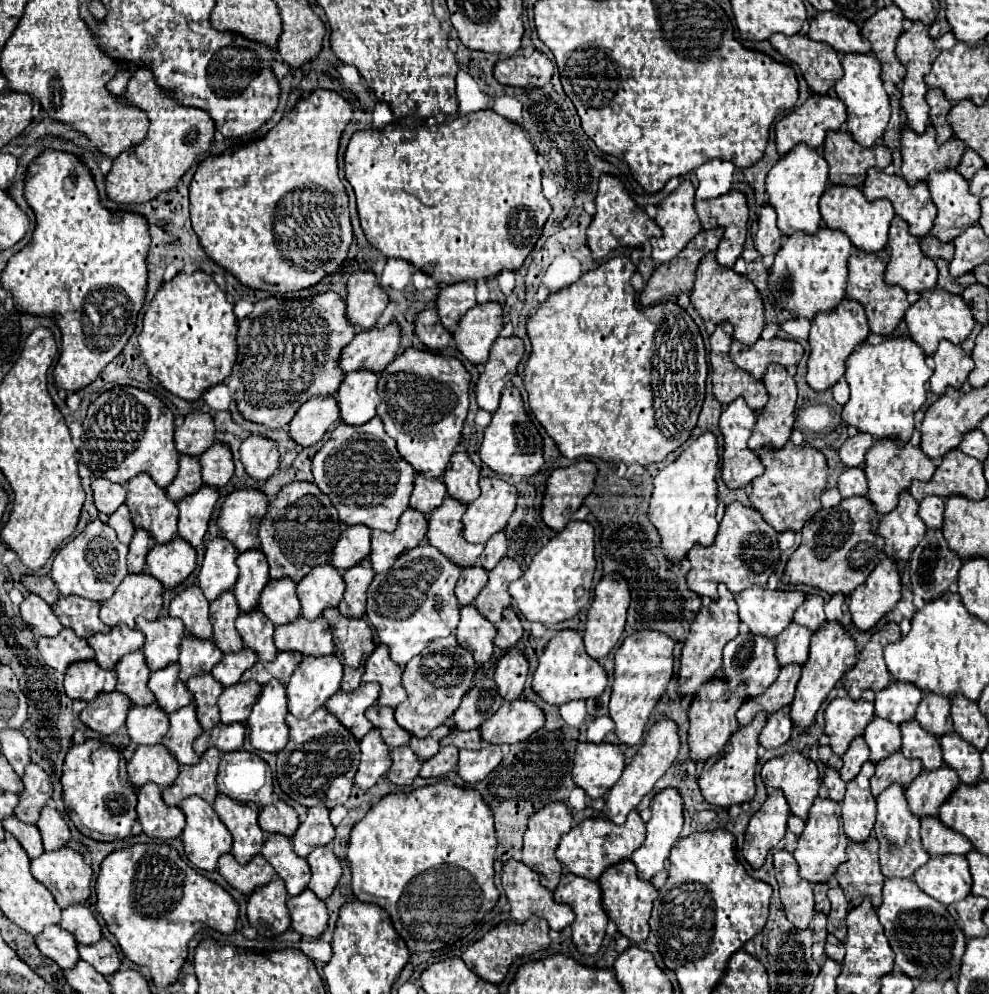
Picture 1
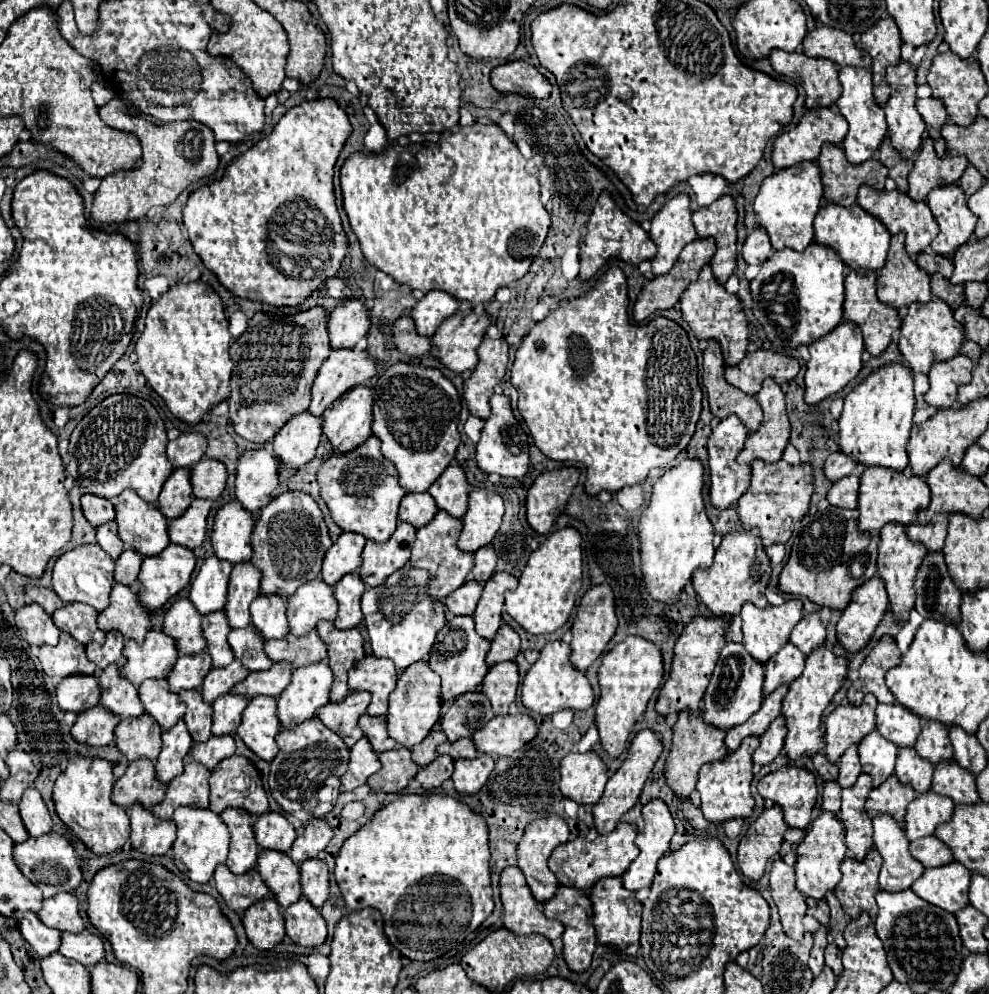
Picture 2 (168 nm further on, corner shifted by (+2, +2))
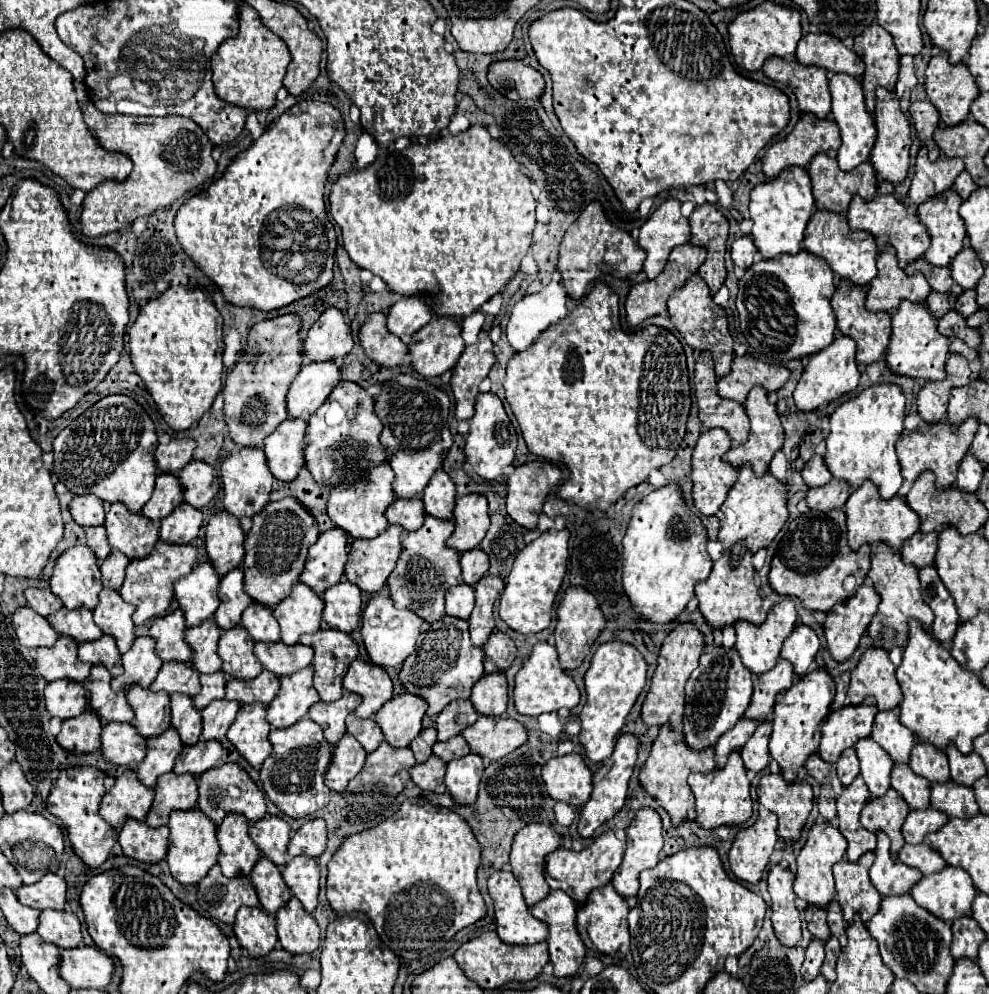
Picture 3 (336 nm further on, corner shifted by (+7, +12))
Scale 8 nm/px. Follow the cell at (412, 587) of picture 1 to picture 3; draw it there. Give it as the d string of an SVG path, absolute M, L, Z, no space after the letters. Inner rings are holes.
M373 594L363 612L363 626L361 626L361 636L363 636L363 644L365 644L369 660L383 668L403 664L403 660L415 648L415 640L421 634L421 624L423 624L423 620L417 614L413 614L411 610L407 610L407 608L397 610L389 596Z

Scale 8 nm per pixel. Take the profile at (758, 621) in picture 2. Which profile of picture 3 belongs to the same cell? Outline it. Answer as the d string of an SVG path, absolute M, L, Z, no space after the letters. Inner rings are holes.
M783 600L783 602L775 604L773 610L769 612L767 620L761 626L755 626L755 624L749 624L749 622L737 622L737 626L735 626L735 632L737 632L735 648L741 656L741 662L751 670L751 674L759 676L759 674L771 670L777 664L781 646L783 646L785 638L793 632L795 622L797 622L797 612L795 612L795 606L793 606L791 600Z

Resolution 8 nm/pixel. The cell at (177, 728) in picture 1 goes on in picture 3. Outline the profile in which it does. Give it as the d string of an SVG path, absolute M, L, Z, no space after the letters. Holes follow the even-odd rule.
M167 730L165 734L161 734L159 738L149 738L147 740L147 756L145 760L137 766L137 778L153 788L157 778L161 774L167 774L173 770L175 758L181 752L181 740L177 738L177 730Z

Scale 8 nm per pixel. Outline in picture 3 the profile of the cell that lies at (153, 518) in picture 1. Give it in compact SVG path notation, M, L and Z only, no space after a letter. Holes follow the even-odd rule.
M123 504L109 506L105 516L107 540L113 550L119 550L129 560L145 558L159 540L159 528L143 514L131 514Z

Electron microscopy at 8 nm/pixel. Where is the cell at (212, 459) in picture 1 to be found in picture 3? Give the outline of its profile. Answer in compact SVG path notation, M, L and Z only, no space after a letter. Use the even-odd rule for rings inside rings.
M189 462L177 472L177 478L183 488L183 500L193 508L203 508L219 492L219 478L205 462Z

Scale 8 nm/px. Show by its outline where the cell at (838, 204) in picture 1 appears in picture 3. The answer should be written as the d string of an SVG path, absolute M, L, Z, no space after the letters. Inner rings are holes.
M817 210L807 224L803 248L813 256L823 258L837 278L849 280L855 286L865 288L877 276L877 268L875 268L877 246L875 246L873 236L867 232L853 232L847 224L847 218L841 214Z

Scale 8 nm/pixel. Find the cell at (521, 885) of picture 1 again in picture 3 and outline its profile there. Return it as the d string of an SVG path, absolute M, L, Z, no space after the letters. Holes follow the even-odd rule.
M499 870L489 878L489 896L495 902L495 912L497 912L497 936L505 942L505 944L537 944L537 942L545 942L547 940L547 926L543 922L539 922L527 908L523 894L521 894L521 886L517 882L517 878L509 872L509 870Z

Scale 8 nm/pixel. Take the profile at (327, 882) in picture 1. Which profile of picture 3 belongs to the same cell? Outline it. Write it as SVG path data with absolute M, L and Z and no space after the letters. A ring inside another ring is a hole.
M297 856L283 868L283 880L291 892L301 900L303 908L311 914L317 908L319 894L319 866L315 858Z

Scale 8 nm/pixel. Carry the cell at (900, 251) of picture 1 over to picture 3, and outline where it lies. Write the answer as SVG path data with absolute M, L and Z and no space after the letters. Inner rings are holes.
M891 246L885 248L877 258L877 276L867 288L867 310L869 312L893 312L903 300L923 304L931 292L923 274L907 276L899 264L897 254Z

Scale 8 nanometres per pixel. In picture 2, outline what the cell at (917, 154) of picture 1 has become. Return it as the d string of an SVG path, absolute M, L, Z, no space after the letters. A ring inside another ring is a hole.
M926 136L914 156L914 166L908 174L908 196L914 200L924 200L936 186L956 184L966 166L968 160L964 156L936 156L932 140Z

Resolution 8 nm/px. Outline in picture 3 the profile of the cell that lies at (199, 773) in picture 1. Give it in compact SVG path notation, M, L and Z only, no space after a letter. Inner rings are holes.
M173 772L161 776L155 786L155 800L147 814L151 828L165 826L173 810L191 810L197 802L197 782L191 774L177 776Z

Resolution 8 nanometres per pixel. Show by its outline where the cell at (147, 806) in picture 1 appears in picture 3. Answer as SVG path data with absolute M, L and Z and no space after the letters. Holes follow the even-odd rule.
M127 820L123 830L119 832L119 844L125 852L125 856L145 862L145 864L157 864L167 854L167 838L169 828L149 828L145 822Z

